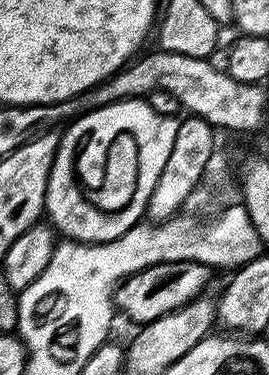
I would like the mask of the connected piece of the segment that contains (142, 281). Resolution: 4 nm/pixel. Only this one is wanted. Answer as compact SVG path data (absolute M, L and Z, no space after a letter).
M179 261L174 264L156 264L128 276L117 286L115 304L127 318L137 325L149 324L152 320L163 318L163 314L182 308L196 296L202 295L209 284L211 268L195 261Z

